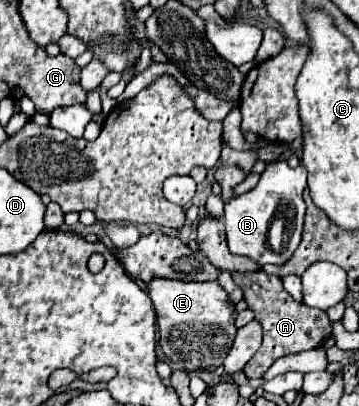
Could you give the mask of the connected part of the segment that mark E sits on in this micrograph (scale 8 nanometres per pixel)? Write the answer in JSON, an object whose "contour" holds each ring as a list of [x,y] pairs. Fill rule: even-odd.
{"contour":[[[151,279],[145,291],[153,299],[159,319],[159,345],[165,357],[187,373],[215,371],[223,365],[235,337],[235,305],[219,283]]]}

